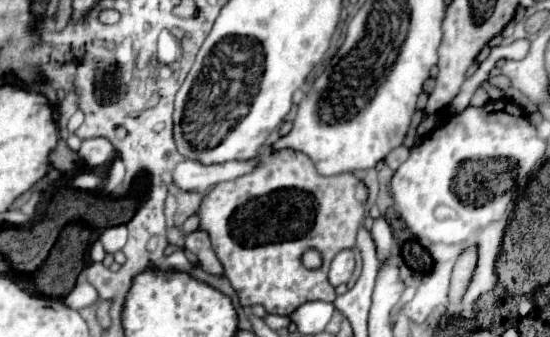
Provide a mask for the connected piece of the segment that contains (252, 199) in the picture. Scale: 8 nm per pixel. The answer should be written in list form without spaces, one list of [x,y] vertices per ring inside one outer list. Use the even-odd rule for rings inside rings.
[[[267,145],[251,173],[233,181],[217,183],[203,197],[197,229],[209,233],[213,251],[221,259],[227,279],[231,281],[243,307],[263,305],[267,313],[291,315],[307,301],[333,301],[337,297],[327,279],[327,271],[339,251],[355,247],[355,235],[365,217],[365,203],[367,187],[351,173],[323,177],[317,173],[313,161],[305,153],[293,149],[275,151],[271,145]],[[307,249],[317,249],[323,253],[323,265],[315,271],[305,269],[301,263],[301,255]]]

